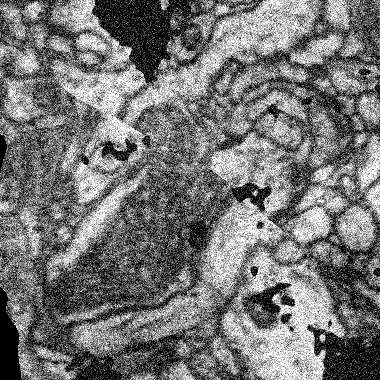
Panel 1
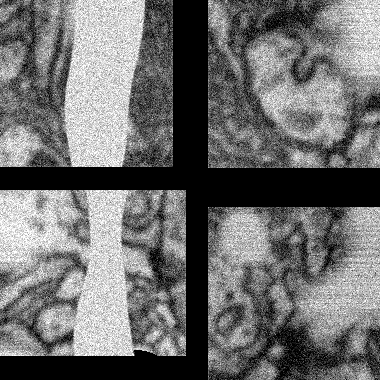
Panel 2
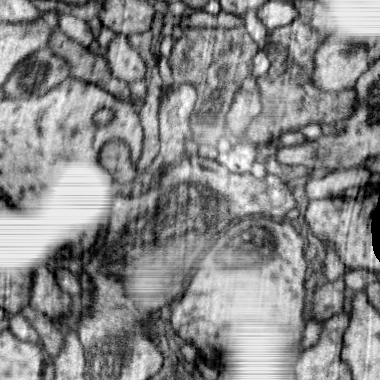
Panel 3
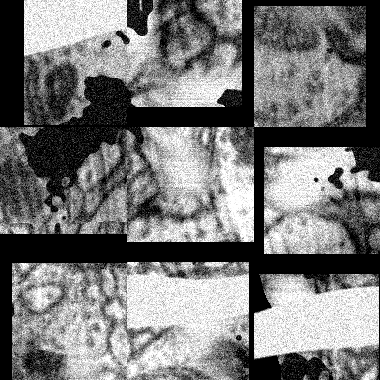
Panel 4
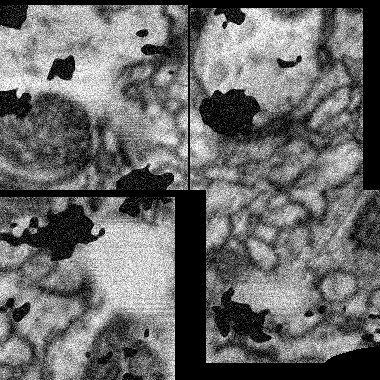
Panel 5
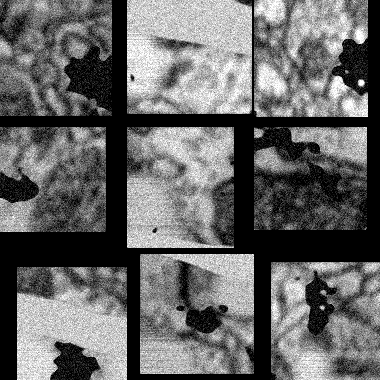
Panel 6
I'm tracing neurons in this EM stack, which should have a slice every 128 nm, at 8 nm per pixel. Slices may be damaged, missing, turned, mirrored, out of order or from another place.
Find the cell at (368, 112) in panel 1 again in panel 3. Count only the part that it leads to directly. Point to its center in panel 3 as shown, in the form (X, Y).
(234, 2)

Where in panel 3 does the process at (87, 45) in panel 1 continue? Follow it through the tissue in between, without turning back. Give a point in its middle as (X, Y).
(356, 280)

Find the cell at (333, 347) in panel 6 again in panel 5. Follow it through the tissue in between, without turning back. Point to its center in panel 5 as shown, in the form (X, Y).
(194, 144)

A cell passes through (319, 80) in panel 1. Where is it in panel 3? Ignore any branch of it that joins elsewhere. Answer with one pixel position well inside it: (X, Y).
(271, 15)

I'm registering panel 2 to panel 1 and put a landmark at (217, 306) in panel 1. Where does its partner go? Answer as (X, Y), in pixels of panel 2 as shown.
(36, 139)

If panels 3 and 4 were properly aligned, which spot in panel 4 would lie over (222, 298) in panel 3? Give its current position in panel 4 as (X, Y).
(287, 71)

